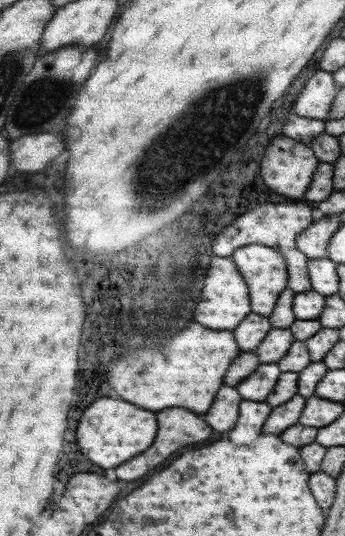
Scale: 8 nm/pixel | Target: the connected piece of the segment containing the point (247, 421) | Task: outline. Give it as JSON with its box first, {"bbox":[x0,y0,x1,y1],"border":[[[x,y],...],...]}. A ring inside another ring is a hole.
{"bbox":[229,401,272,445],"border":[[[243,401],[239,407],[239,421],[235,429],[229,433],[229,439],[239,445],[249,445],[255,437],[261,435],[261,429],[266,425],[265,419],[271,415],[272,407],[266,402]]]}

